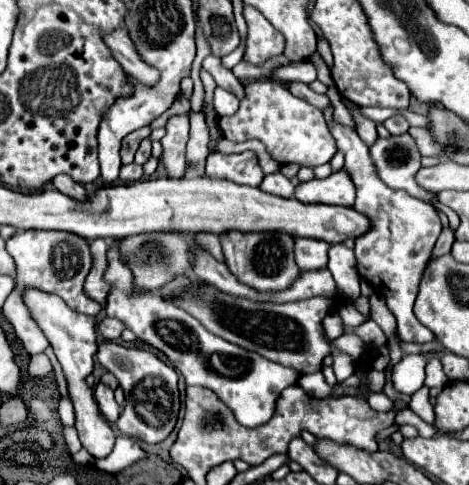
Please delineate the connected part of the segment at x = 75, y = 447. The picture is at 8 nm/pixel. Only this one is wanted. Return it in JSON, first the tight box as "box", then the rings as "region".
{"box":[63,427,81,455],"region":[[[65,427],[63,433],[65,433],[65,443],[67,443],[67,447],[69,447],[69,453],[75,455],[75,453],[81,449],[81,441],[79,441],[79,437],[77,437],[77,431]]]}

